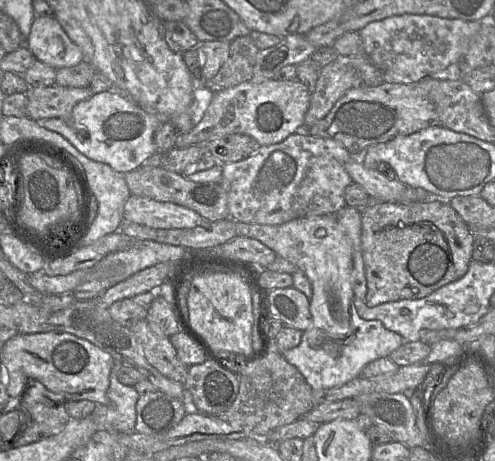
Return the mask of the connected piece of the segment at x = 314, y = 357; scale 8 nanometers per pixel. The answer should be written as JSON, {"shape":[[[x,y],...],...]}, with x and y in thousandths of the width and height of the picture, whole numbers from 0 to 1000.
{"shape":[[[677,464],[598,473],[564,488],[531,488],[479,482],[479,512],[519,518],[608,586],[630,623],[626,679],[630,705],[612,720],[608,742],[596,755],[566,766],[574,779],[596,794],[612,813],[632,848],[659,846],[695,835],[725,818],[729,803],[743,787],[784,774],[814,744],[814,733],[782,716],[766,694],[731,692],[715,664],[715,633],[709,612],[713,584],[711,534],[701,510],[683,484]]]}

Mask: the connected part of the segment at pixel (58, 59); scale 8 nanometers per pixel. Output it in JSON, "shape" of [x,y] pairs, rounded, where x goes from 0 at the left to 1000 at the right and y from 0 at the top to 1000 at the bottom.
{"shape":[[[73,35],[53,100],[73,130],[111,150],[152,143],[170,121],[109,35]]]}

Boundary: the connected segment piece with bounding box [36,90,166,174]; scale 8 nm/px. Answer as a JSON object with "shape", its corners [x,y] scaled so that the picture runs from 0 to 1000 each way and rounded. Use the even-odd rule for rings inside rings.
{"shape":[[[238,195],[192,204],[156,223],[141,262],[121,256],[81,258],[73,265],[133,299],[174,341],[220,358],[228,369],[255,377],[281,364],[315,332],[309,295],[329,262],[317,249],[299,245]]]}

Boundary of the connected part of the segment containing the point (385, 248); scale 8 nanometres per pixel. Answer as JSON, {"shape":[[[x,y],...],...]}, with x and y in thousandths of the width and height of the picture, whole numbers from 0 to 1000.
{"shape":[[[747,432],[747,443],[729,453],[729,466],[741,666],[857,646],[941,594],[958,514],[905,438],[808,440]]]}

